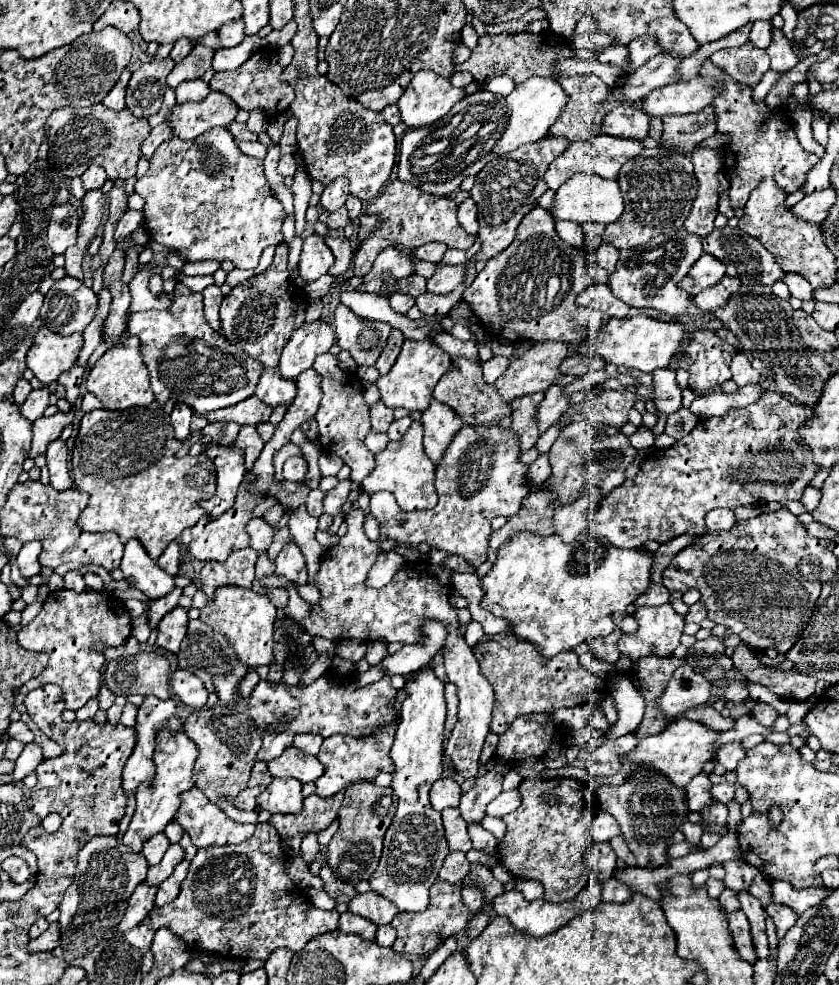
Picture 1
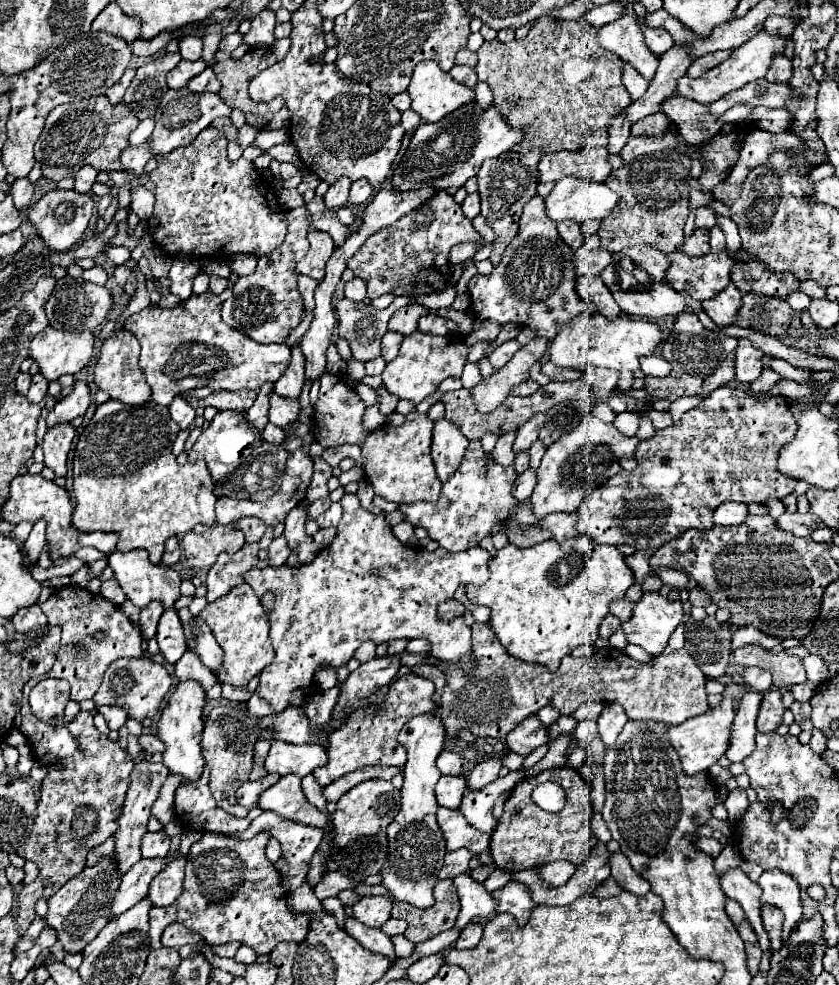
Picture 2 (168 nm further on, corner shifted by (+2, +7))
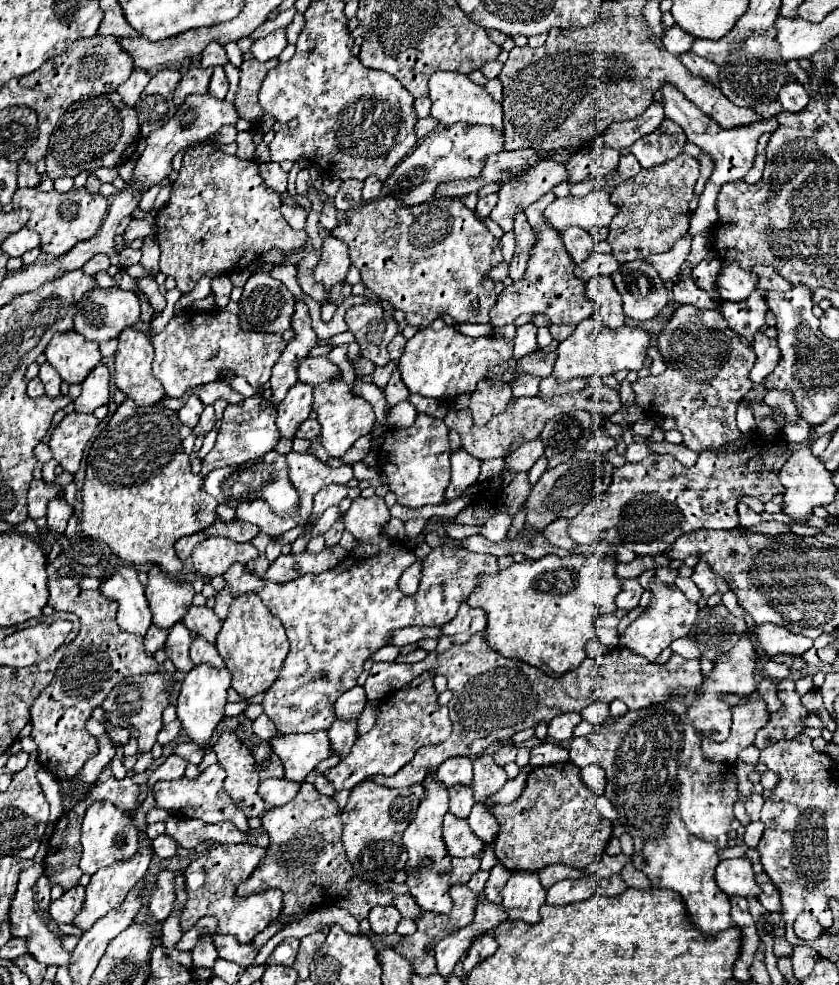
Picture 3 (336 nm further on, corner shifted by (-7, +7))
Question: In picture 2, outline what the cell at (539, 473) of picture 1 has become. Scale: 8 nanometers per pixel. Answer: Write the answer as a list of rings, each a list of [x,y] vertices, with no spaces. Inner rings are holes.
[[[527,469],[517,477],[515,487],[513,487],[513,495],[517,497],[519,503],[523,503],[531,497],[535,483],[537,483],[537,473],[533,469]]]

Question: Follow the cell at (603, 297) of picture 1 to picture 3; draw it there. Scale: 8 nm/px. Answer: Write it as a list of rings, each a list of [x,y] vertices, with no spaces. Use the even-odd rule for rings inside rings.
[[[596,275],[586,283],[586,297],[594,305],[594,319],[602,325],[616,329],[624,325],[624,311],[622,311],[622,297],[618,295],[612,277]]]

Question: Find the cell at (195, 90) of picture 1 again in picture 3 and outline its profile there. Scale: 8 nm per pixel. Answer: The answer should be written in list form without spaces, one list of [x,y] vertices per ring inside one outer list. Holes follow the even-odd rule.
[[[214,67],[214,75],[210,81],[210,95],[216,99],[224,99],[228,93],[228,79],[224,67]]]

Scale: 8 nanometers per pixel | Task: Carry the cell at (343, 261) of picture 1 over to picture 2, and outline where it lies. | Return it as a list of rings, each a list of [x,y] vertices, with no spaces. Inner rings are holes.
[[[329,209],[313,215],[313,229],[329,233],[333,237],[333,241],[335,241],[335,247],[341,247],[341,243],[345,243],[347,235],[349,235],[349,227],[343,225],[337,219],[337,215],[333,211],[329,211]]]

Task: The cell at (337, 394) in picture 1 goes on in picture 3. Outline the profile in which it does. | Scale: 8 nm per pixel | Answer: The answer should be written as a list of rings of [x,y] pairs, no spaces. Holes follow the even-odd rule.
[[[322,383],[322,387],[314,387],[314,411],[318,413],[318,421],[322,425],[322,447],[328,451],[330,457],[342,457],[362,435],[368,435],[374,427],[376,415],[372,405],[366,403],[362,397],[354,397],[350,387],[342,383]]]

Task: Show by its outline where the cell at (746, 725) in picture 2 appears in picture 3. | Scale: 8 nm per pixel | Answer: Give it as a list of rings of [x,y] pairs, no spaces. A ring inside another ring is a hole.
[[[762,679],[760,683],[758,683],[758,695],[760,695],[760,699],[764,699],[766,703],[768,703],[768,711],[772,713],[772,711],[778,711],[780,709],[780,699],[778,699],[778,695],[776,695],[776,681],[772,681],[772,679]]]

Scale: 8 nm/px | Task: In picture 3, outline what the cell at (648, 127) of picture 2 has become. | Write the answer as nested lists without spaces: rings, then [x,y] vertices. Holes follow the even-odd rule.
[[[664,119],[664,123],[658,127],[656,133],[638,139],[630,147],[630,151],[638,159],[642,169],[650,169],[674,159],[682,151],[684,143],[686,143],[686,135],[682,127],[678,127],[670,119]]]

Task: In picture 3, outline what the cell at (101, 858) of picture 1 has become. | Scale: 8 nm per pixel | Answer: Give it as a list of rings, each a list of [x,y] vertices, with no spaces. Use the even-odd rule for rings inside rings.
[[[84,887],[68,889],[60,899],[50,901],[50,915],[56,923],[72,923],[84,903]]]

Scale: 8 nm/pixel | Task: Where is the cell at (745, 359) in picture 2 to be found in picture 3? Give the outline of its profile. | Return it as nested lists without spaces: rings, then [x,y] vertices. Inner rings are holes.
[[[758,331],[754,335],[752,349],[756,353],[756,363],[754,363],[754,369],[750,371],[750,379],[754,383],[762,383],[762,379],[766,379],[778,365],[778,359],[780,359],[778,343],[774,339],[768,339],[762,331]]]

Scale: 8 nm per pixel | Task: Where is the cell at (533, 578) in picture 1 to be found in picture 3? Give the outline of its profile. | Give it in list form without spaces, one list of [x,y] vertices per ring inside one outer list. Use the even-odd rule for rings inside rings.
[[[546,555],[538,561],[526,559],[524,563],[512,563],[498,575],[482,575],[466,603],[486,611],[488,623],[484,641],[490,645],[490,649],[498,651],[502,657],[520,659],[528,665],[534,665],[550,677],[560,677],[576,669],[586,657],[586,643],[596,637],[596,617],[616,611],[614,599],[620,591],[620,579],[616,577],[614,567],[614,557],[606,555],[578,555],[564,559],[558,555]]]

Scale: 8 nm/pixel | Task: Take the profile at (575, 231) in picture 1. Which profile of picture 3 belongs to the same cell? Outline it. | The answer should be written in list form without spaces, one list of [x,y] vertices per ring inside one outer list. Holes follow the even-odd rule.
[[[570,227],[570,229],[562,231],[560,237],[574,263],[582,263],[588,255],[594,253],[594,241],[586,229]]]

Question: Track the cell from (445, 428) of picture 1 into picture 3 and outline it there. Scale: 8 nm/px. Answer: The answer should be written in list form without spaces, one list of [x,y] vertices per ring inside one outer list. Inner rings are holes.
[[[466,451],[452,453],[452,481],[446,489],[446,501],[458,499],[470,485],[478,481],[480,475],[480,463],[472,455],[466,455]]]

